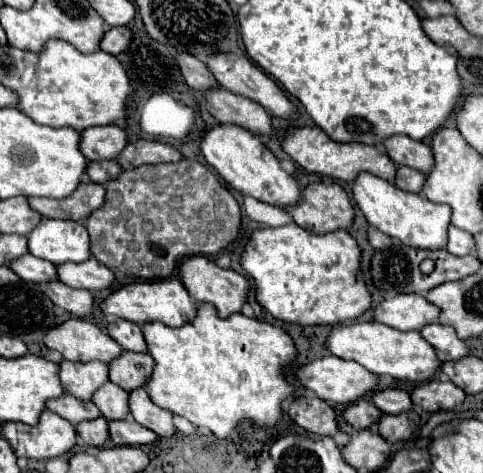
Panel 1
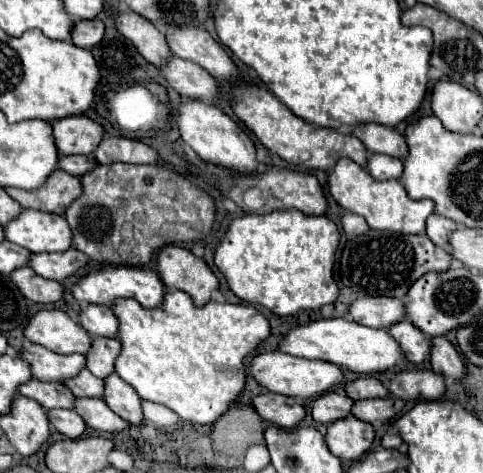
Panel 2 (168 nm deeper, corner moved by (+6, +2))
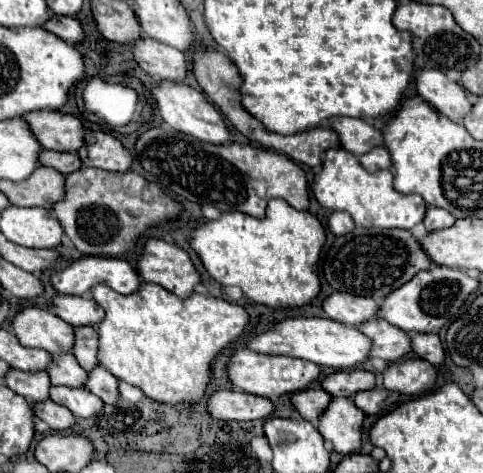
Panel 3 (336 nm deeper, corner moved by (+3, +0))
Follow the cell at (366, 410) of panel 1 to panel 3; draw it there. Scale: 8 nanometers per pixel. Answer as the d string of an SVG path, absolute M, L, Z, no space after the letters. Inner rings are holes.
M304 389L298 391L290 397L294 409L308 421L316 421L320 417L320 413L328 407L330 403L330 395L324 389Z

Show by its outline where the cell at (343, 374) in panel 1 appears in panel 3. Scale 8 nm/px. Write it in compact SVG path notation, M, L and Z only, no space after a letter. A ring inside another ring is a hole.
M240 349L234 351L234 355L230 357L228 365L228 379L234 387L238 387L244 393L252 393L258 397L280 397L284 393L296 393L302 391L306 387L310 387L312 381L318 379L320 369L314 363L296 359L296 357L274 357L274 355L262 355L250 349Z

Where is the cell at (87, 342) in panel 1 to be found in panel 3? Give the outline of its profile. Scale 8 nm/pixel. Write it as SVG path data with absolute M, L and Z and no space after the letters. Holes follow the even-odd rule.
M20 309L12 319L12 329L24 347L40 347L52 355L72 351L74 327L46 309Z

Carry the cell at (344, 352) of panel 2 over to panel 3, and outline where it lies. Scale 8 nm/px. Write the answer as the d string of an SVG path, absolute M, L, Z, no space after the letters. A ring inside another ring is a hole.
M320 317L282 319L272 329L256 335L248 343L248 349L256 351L256 353L290 355L290 357L312 361L320 367L334 367L334 369L352 369L352 367L364 363L368 359L370 347L372 347L372 343L356 327L340 325L332 319L320 319Z

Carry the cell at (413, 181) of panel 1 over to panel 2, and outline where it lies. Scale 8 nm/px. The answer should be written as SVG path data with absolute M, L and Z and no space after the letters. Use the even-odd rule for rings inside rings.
M371 155L371 157L369 157L367 171L369 171L377 181L401 179L403 161L397 159L397 157L389 157L389 155Z

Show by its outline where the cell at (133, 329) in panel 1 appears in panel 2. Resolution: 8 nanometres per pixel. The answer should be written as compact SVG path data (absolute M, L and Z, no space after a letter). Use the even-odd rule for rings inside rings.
M89 305L81 309L81 325L93 335L93 337L117 337L117 317L113 309L107 309L107 305Z

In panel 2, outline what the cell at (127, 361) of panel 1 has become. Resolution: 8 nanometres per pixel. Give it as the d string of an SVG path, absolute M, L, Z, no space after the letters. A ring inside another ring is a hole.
M95 337L93 339L93 347L91 351L87 353L87 369L97 375L99 379L103 377L109 377L115 369L115 359L117 359L117 353L121 353L121 343L117 339L99 339Z

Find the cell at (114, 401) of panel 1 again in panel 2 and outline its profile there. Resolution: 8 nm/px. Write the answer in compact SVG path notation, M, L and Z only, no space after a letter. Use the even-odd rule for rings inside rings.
M83 369L75 379L65 383L79 399L103 399L103 379L95 377L89 369Z

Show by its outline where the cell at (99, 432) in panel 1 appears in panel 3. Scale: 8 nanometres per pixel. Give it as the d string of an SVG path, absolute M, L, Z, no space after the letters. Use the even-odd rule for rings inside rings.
M50 399L44 403L32 403L32 409L42 421L46 421L56 431L68 429L74 425L74 415L68 409L60 407L58 403L52 403Z

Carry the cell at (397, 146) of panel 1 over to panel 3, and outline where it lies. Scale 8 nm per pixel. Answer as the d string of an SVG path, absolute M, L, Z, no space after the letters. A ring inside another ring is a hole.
M330 119L330 127L340 135L340 145L354 155L364 155L372 147L384 145L382 133L376 131L372 125L364 123L362 119Z

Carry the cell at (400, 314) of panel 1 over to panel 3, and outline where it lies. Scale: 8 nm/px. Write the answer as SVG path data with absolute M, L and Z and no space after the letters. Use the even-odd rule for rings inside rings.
M332 293L322 301L322 309L328 315L328 319L338 321L342 325L360 325L362 321L374 319L378 305L374 299L364 299L358 295L344 295L344 293Z

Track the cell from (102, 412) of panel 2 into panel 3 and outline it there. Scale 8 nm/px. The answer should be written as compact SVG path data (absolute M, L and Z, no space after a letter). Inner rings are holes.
M52 385L50 399L58 405L68 407L76 417L94 417L102 413L102 401L92 395L88 389L72 389L72 387L56 387Z

